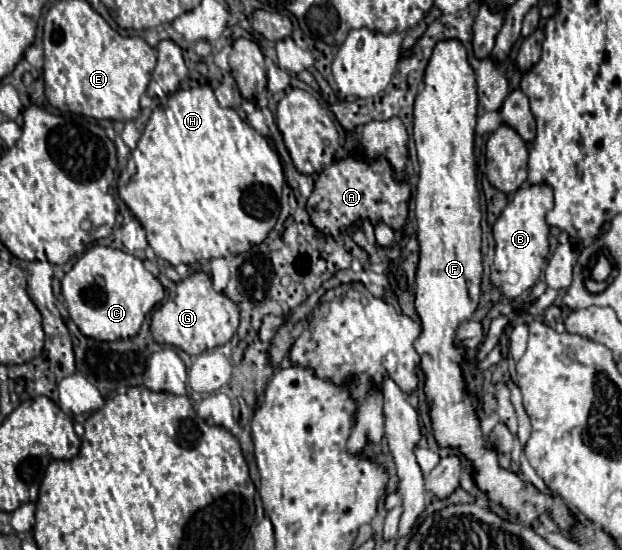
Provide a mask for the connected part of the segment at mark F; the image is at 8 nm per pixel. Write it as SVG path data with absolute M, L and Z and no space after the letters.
M442 40L434 46L434 52L428 60L428 66L426 66L426 74L424 74L424 88L418 92L416 96L416 102L414 102L414 140L416 140L416 148L418 148L418 162L420 162L420 180L418 180L418 186L416 186L416 222L418 222L418 240L420 240L420 264L418 264L418 272L416 272L416 312L422 320L422 334L420 338L416 340L416 350L422 358L420 366L422 370L426 372L426 382L424 382L424 390L426 390L426 398L430 400L430 416L432 416L432 428L434 428L434 438L440 446L452 446L452 448L460 448L462 454L466 454L466 458L472 460L474 468L476 468L476 484L486 490L486 494L490 496L490 500L494 502L500 502L502 506L506 506L512 514L518 516L518 520L522 524L534 524L538 514L540 512L546 512L552 516L552 520L558 524L560 530L568 530L572 524L574 524L574 518L572 518L572 512L568 510L568 504L560 498L560 496L546 496L542 492L538 492L534 486L526 484L520 480L518 474L510 472L510 470L504 470L498 466L498 460L496 460L496 454L494 450L488 448L488 444L484 442L482 438L482 430L480 430L480 422L476 418L476 400L470 398L466 392L464 392L464 380L462 380L462 370L460 370L460 362L462 362L462 354L464 350L460 350L458 346L454 346L454 334L456 334L456 328L464 322L464 320L470 320L470 316L474 314L476 306L478 306L478 300L480 300L480 280L482 280L482 254L480 254L480 194L478 194L478 188L476 188L476 160L474 160L474 128L476 128L476 118L478 118L478 90L476 90L476 76L474 76L474 70L468 62L468 52L464 48L464 44L460 40Z

